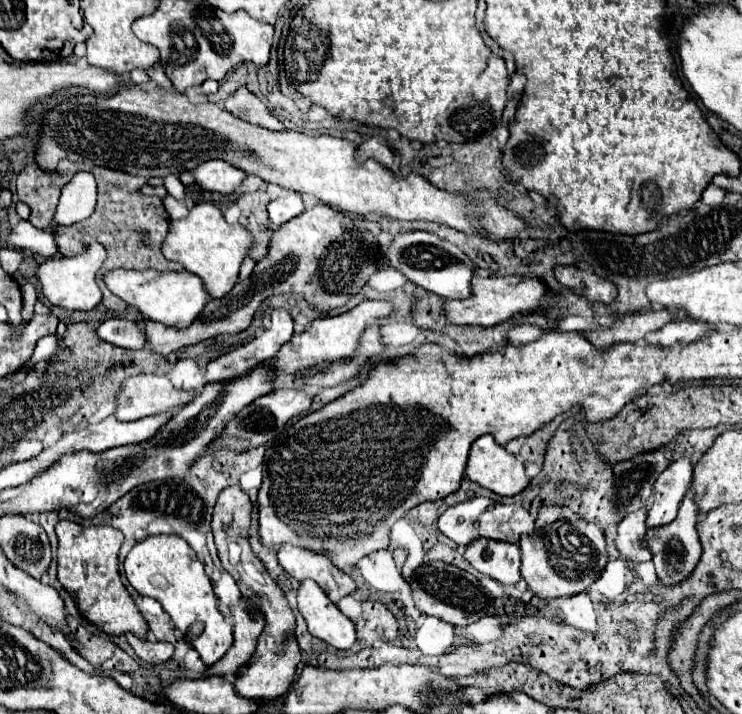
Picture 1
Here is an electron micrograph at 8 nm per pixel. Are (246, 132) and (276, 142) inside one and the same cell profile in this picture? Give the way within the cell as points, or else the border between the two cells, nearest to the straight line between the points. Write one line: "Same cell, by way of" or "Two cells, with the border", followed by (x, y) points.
Same cell, by way of (261, 139)

